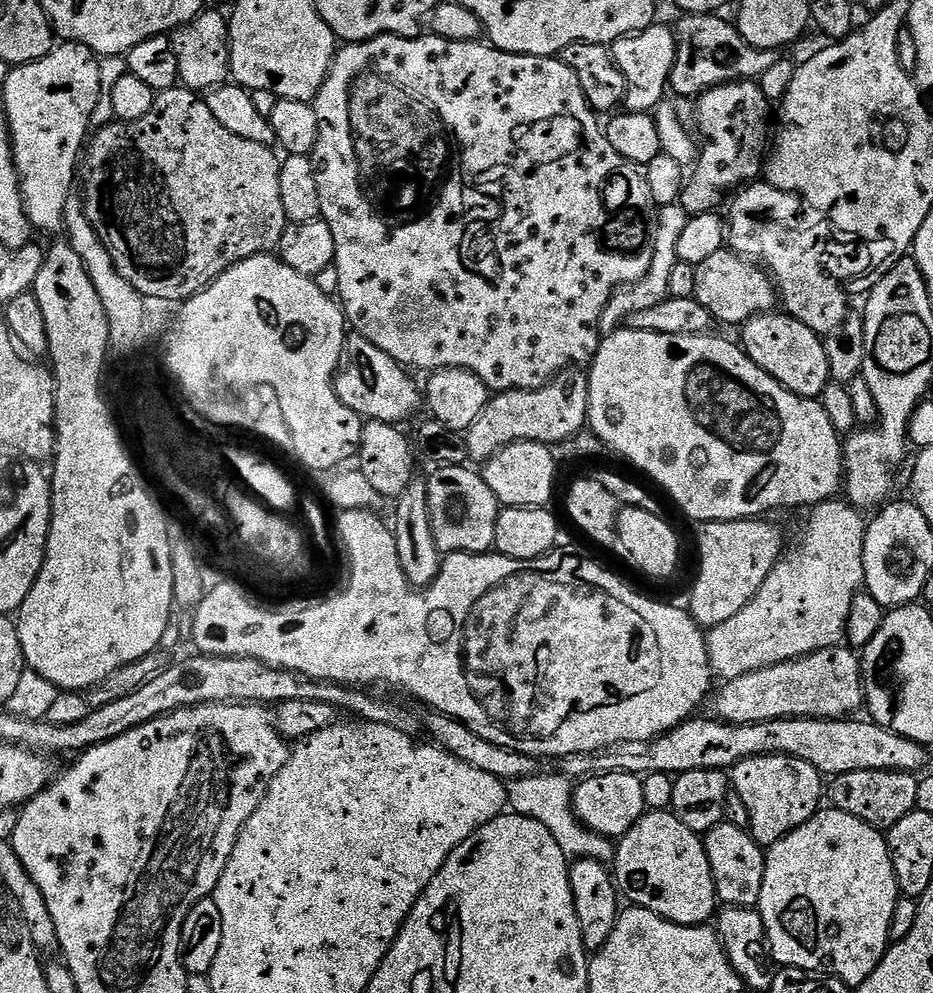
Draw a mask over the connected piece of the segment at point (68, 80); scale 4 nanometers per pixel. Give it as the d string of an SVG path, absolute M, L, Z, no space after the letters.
M61 43L46 58L33 64L13 67L4 80L4 100L8 132L12 136L12 157L20 178L20 193L24 209L33 229L44 232L64 228L64 211L69 196L73 195L72 183L76 180L76 159L81 159L86 137L92 128L94 106L98 106L100 93L100 60L85 44Z

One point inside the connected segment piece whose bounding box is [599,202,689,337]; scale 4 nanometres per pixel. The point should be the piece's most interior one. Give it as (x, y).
(652, 289)

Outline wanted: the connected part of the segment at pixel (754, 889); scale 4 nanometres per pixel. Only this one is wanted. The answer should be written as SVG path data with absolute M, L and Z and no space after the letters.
M727 822L711 828L703 841L710 858L710 870L714 874L717 901L730 908L756 908L762 894L762 878L766 874L766 852L762 845L747 828L739 828Z

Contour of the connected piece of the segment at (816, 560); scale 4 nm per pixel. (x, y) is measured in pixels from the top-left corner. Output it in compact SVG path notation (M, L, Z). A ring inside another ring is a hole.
M840 498L815 505L811 512L800 545L781 555L756 597L734 618L707 629L708 661L721 681L845 643L850 606L864 588L866 520L861 509Z

